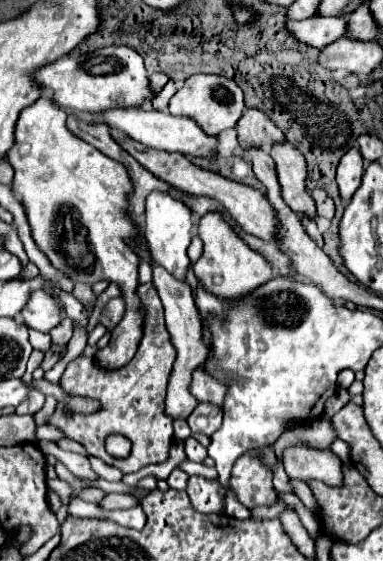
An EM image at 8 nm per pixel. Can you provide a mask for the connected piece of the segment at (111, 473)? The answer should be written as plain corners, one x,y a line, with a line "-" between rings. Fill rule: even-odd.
88,455
88,459
90,459
90,467
92,467
92,471
109,482
119,482
122,479
122,471
120,469
116,469
116,467
108,467
108,465
104,465
104,461
100,461
98,457
92,457
92,455

